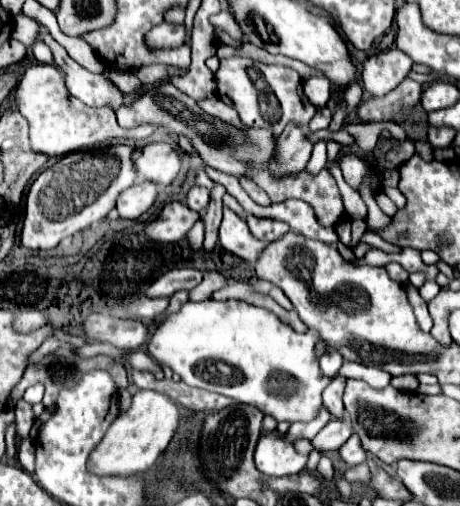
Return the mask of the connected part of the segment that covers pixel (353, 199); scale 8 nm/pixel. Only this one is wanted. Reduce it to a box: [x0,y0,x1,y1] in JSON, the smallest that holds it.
[328,165,366,219]

